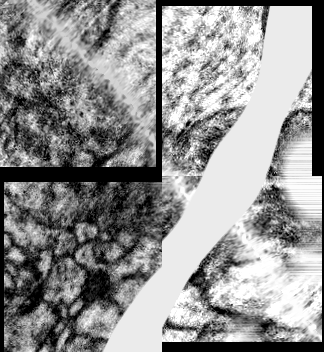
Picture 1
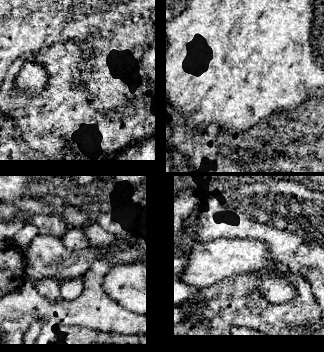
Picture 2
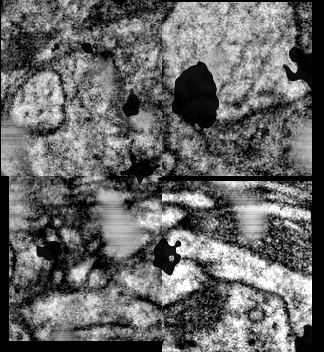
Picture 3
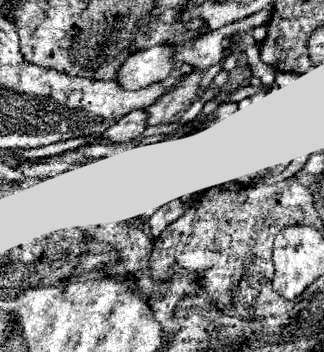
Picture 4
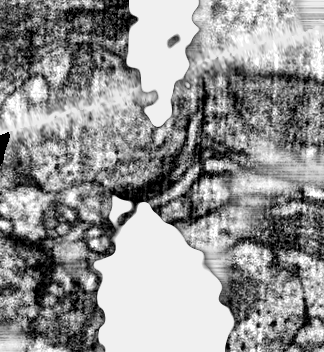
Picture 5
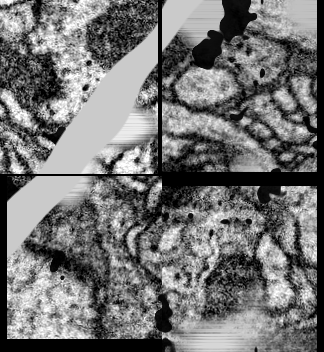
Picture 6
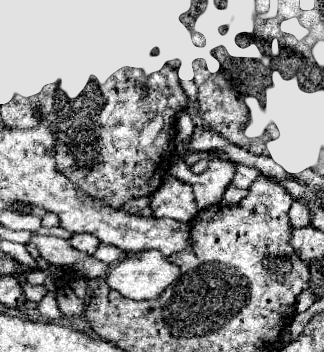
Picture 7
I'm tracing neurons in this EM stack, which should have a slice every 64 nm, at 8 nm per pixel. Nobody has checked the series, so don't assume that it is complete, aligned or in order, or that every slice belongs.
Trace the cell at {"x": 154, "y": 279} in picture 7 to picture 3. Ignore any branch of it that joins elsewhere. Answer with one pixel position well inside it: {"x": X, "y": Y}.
{"x": 166, "y": 281}

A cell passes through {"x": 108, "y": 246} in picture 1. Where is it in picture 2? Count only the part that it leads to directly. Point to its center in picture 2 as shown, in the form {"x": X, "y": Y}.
{"x": 95, "y": 235}

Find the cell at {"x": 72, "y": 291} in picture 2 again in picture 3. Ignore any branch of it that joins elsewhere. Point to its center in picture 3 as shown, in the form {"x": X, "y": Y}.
{"x": 96, "y": 280}

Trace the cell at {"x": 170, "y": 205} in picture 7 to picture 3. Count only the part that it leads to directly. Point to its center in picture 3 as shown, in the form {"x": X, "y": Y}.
{"x": 146, "y": 219}

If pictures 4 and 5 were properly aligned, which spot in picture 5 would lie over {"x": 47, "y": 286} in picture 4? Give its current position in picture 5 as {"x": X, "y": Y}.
{"x": 303, "y": 90}

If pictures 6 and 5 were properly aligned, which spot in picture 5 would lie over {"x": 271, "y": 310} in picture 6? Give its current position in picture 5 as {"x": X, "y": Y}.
{"x": 31, "y": 92}

